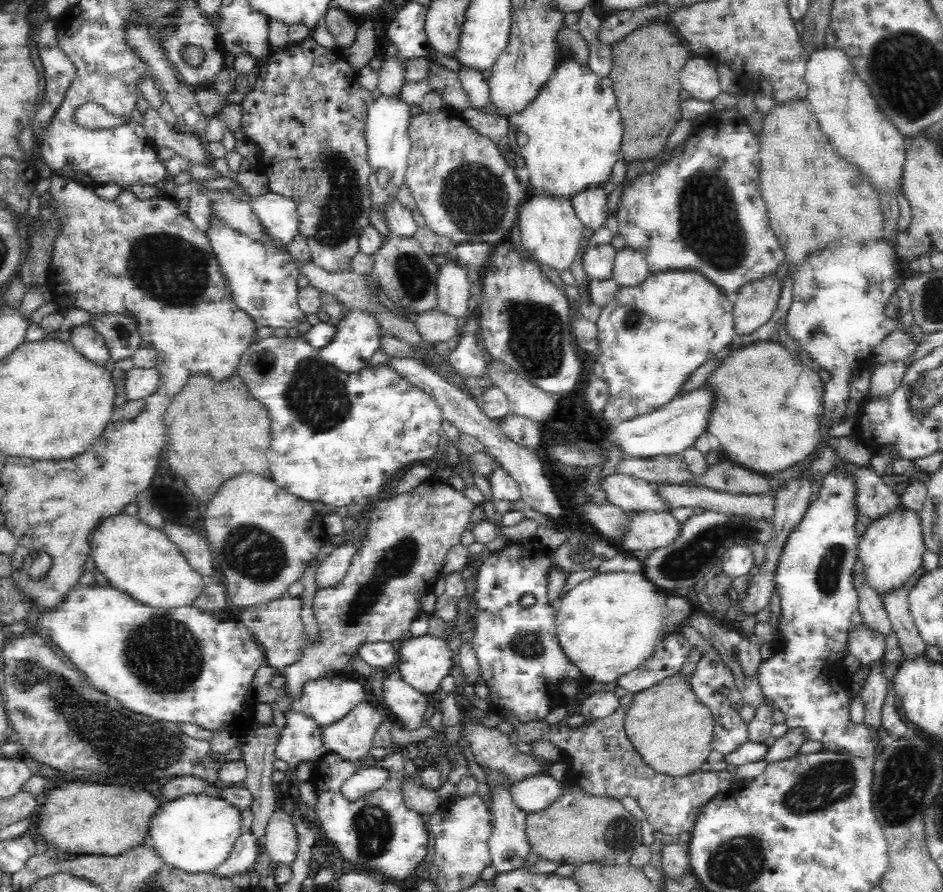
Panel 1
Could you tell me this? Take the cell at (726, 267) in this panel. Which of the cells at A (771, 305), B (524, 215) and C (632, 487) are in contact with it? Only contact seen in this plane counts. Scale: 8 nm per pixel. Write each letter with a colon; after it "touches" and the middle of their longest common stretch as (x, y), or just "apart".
A: touches (752, 281)
B: apart
C: apart

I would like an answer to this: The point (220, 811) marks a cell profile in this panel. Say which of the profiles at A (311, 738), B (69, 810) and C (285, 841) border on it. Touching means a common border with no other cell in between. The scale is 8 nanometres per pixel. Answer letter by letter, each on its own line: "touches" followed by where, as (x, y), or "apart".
A: apart
B: touches (151, 822)
C: apart

